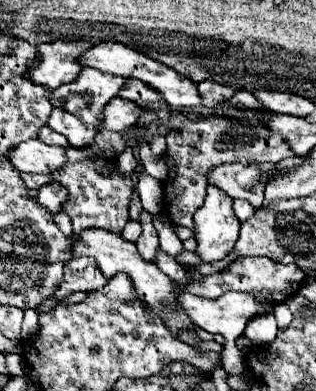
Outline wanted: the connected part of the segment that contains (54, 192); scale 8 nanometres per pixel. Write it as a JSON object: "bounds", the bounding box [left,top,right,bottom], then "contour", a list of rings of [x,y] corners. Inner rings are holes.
{"bounds":[37,181,67,213],"contour":[[[51,181],[47,185],[41,185],[37,189],[37,201],[49,209],[51,213],[59,213],[61,211],[61,203],[67,199],[67,189],[63,189],[57,181]]]}

